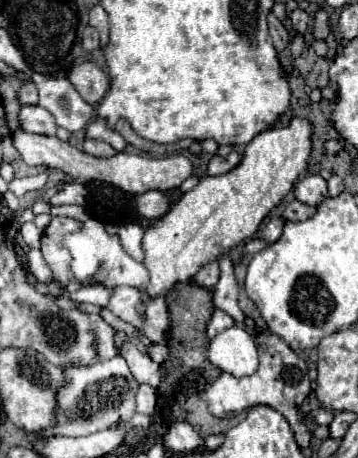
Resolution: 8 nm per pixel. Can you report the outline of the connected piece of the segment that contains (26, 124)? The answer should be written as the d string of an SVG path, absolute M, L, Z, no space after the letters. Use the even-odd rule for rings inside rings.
M24 105L20 111L20 125L28 133L56 135L54 117L40 105Z

